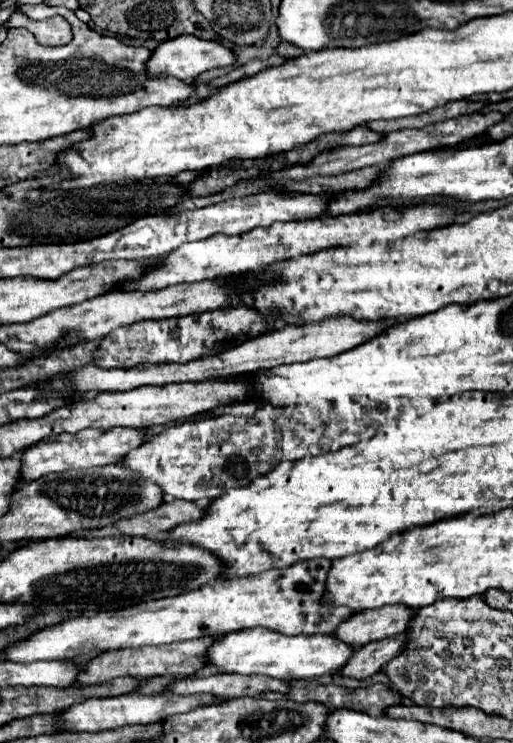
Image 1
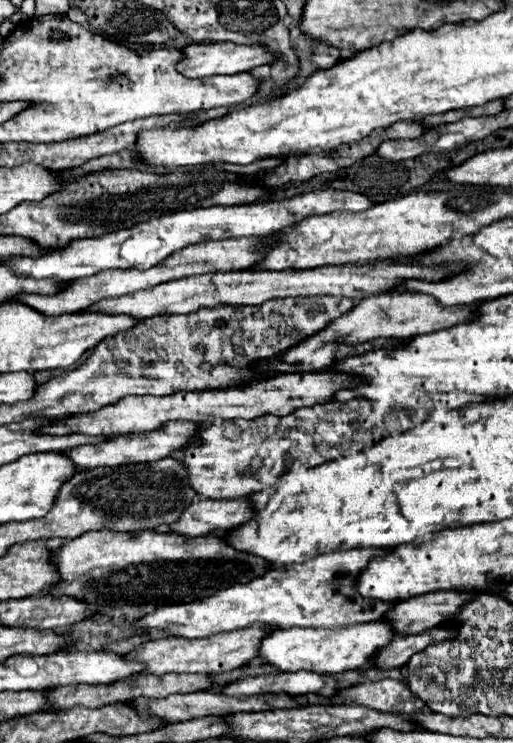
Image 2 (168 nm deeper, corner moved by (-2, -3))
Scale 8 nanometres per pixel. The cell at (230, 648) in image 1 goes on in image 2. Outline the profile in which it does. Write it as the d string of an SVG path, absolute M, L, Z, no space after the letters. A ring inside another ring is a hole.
M384 622L358 624L354 628L288 628L272 630L262 638L258 656L274 666L278 672L298 672L310 670L318 674L336 674L346 670L362 668L380 648L384 648L394 634Z

